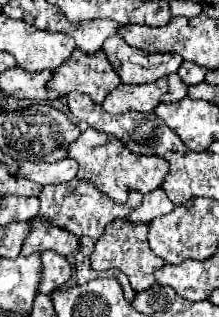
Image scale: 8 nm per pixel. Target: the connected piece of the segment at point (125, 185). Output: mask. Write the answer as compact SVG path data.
M88 127L74 143L68 147L68 157L76 159L80 169L77 177L90 179L100 191L104 191L108 197L112 197L118 203L124 203L128 199L128 189L138 189L140 193L150 193L160 187L164 181L164 175L168 173L168 161L160 159L158 155L136 155L124 147L118 139L112 139L112 135L104 135L104 131L96 131L96 127Z

